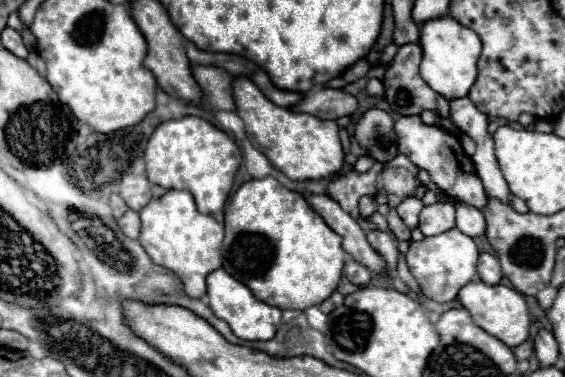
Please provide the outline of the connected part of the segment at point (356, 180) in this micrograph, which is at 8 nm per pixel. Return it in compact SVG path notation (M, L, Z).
M373 164L369 172L365 174L357 174L355 170L349 172L349 174L343 174L343 176L337 176L333 178L331 186L329 186L329 196L333 200L337 200L341 204L341 208L345 208L353 218L359 218L359 208L357 208L357 202L363 194L371 194L375 196L377 194L377 188L375 188L375 178L377 174L381 172L381 164Z

